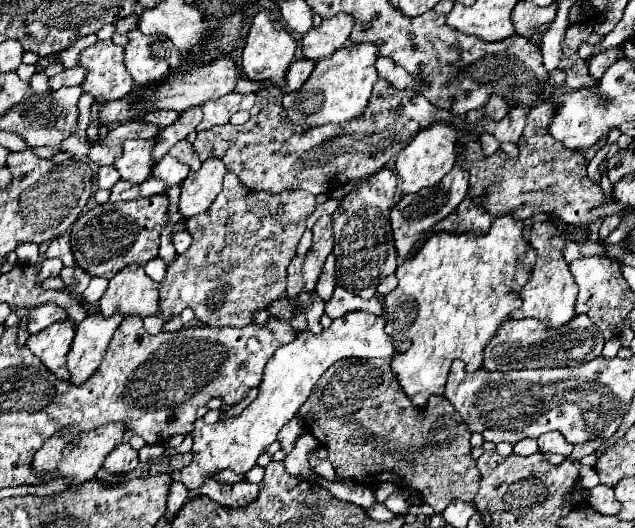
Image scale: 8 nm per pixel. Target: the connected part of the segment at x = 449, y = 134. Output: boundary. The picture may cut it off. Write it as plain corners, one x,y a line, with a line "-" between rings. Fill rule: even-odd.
439,123
431,125
423,131
419,131
413,141
397,155
395,161
395,173
401,181
401,191
403,193
417,193
423,187
437,185
445,173
449,173
455,165
455,147
459,141
459,129
455,125

